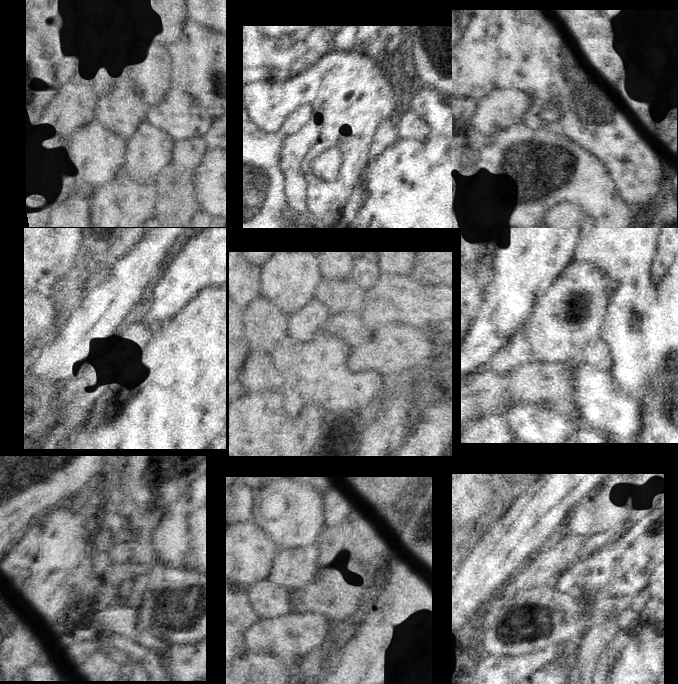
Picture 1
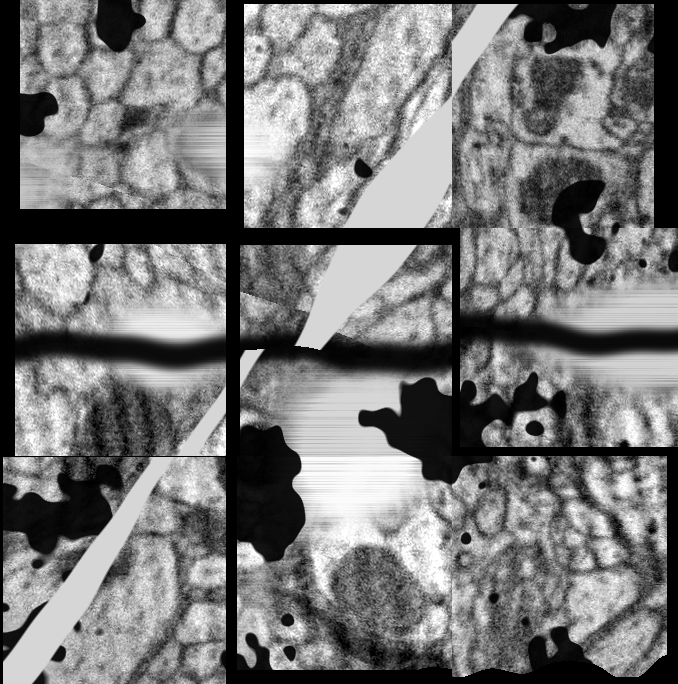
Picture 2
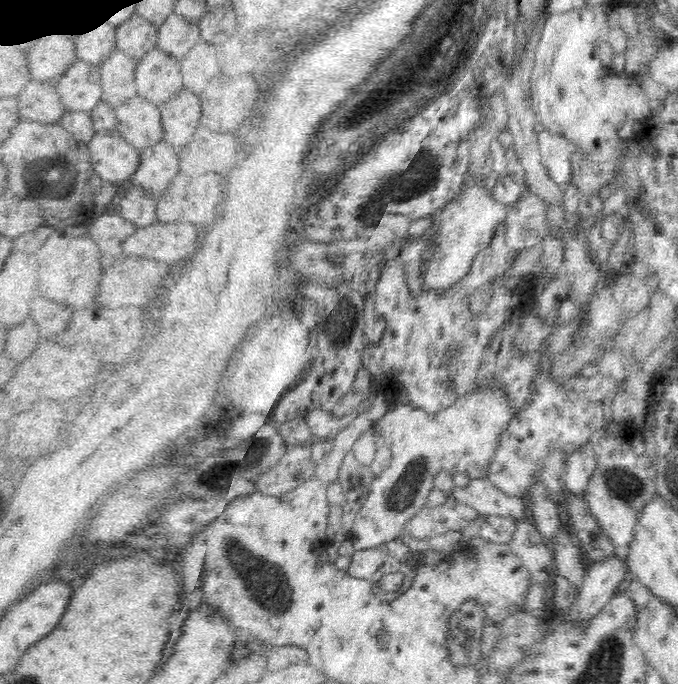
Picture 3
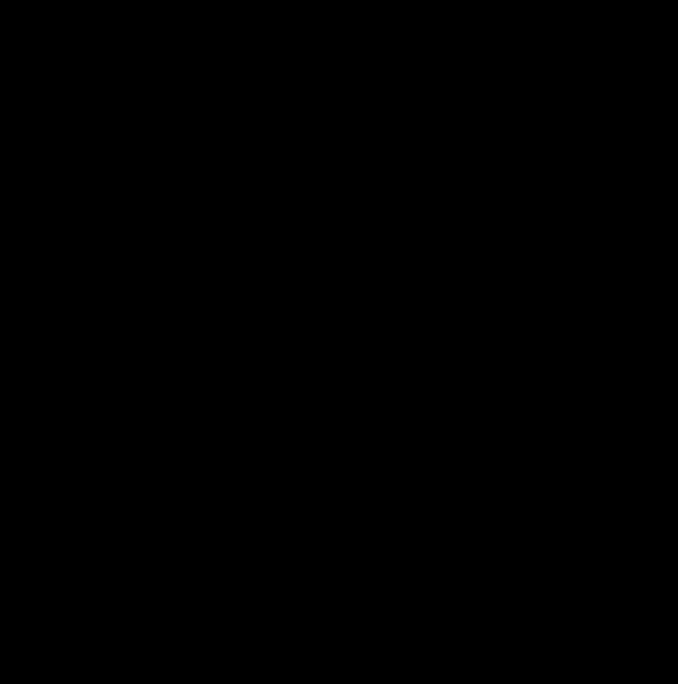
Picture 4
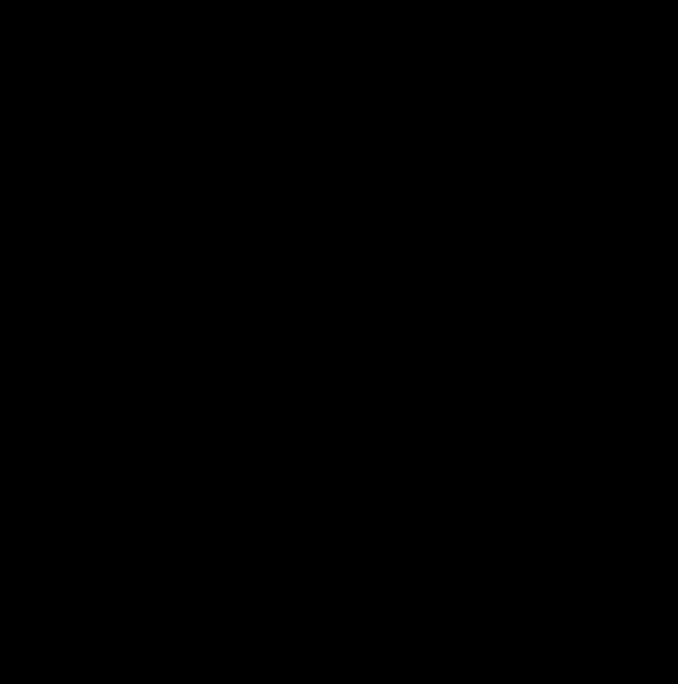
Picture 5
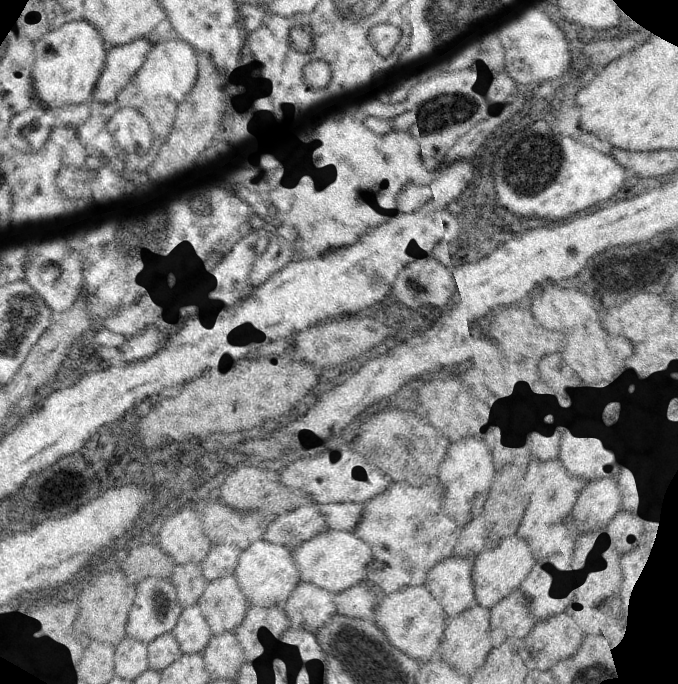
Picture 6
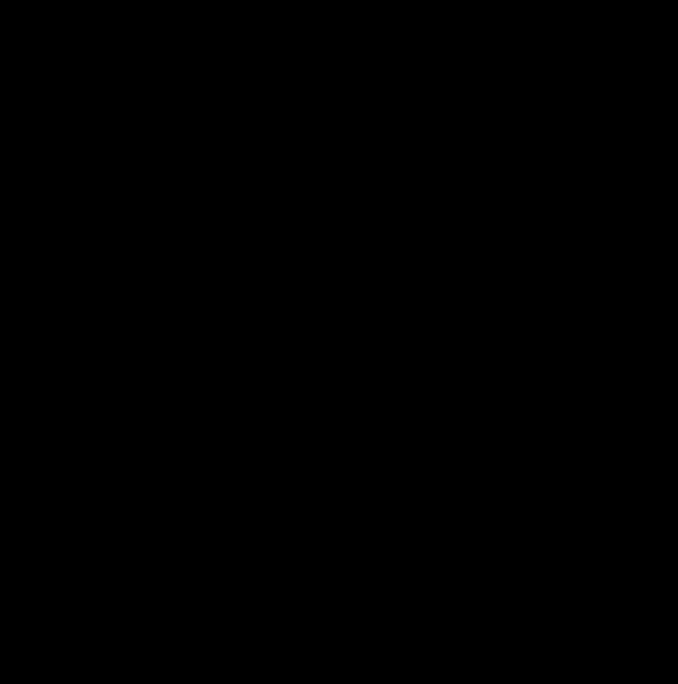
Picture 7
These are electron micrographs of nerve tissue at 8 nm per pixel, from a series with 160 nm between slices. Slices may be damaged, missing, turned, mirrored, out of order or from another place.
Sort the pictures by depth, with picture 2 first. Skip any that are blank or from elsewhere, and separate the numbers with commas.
2, 6, 1, 3

